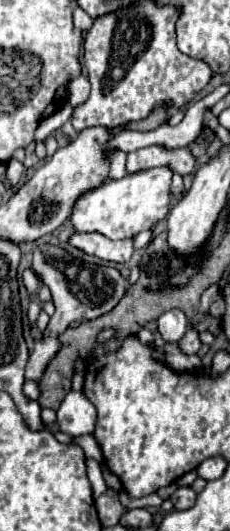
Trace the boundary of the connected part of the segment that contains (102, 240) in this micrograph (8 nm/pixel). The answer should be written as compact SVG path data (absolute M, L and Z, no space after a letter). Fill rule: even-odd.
M75 233L69 243L73 247L85 251L87 255L95 255L99 259L115 261L115 263L125 263L133 255L133 241L131 239L113 241L101 233Z

